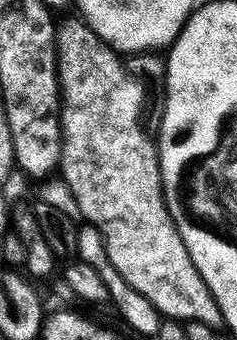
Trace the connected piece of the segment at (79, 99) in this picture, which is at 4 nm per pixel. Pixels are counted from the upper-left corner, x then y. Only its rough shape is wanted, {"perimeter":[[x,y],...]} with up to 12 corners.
{"perimeter":[[54,30],[60,176],[118,278],[209,317],[165,206],[146,86]]}

